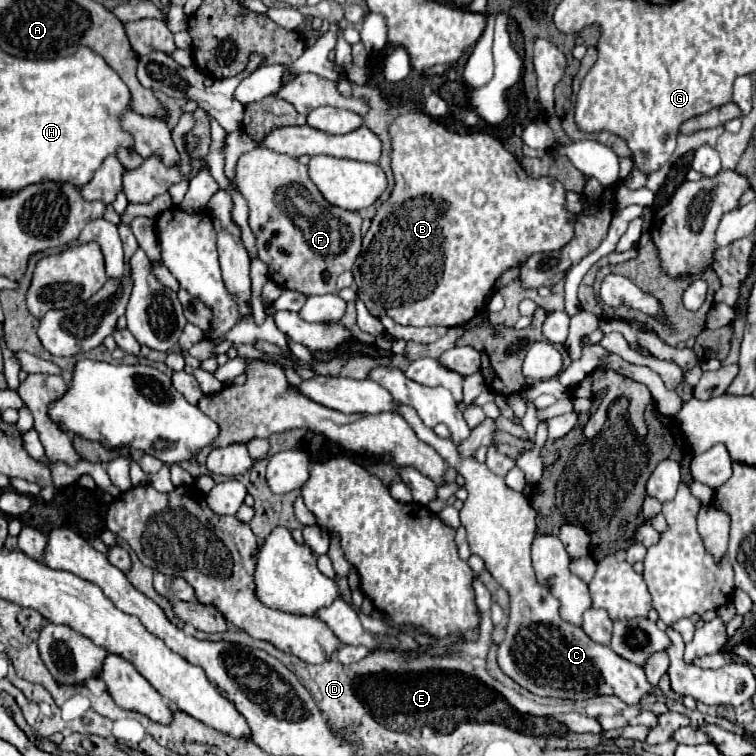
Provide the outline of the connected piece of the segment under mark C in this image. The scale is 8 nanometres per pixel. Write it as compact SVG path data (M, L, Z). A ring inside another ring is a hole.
M396 403L396 413L406 419L420 441L436 449L436 453L455 467L466 481L468 499L460 511L460 519L468 533L470 551L482 557L486 569L510 597L510 621L496 653L498 667L520 687L540 697L590 699L596 695L616 695L628 705L640 703L640 699L654 689L644 669L616 657L608 645L594 643L580 627L564 621L558 613L558 599L552 597L546 587L538 585L530 561L530 545L536 535L536 513L532 513L528 499L512 491L504 483L504 477L492 473L486 463L478 463L473 457L462 459L455 444L428 429L412 407Z

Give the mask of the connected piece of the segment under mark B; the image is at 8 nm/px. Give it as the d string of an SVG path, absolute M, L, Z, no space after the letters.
M408 113L398 117L390 125L392 137L392 171L396 187L386 203L378 207L376 217L372 219L372 227L364 235L360 257L352 267L354 281L358 285L358 297L366 303L368 311L374 317L382 317L382 311L392 317L398 325L412 325L412 327L426 327L426 325L444 325L444 327L460 327L466 321L474 319L482 309L488 293L492 291L496 279L510 267L522 265L530 255L544 253L544 251L558 251L568 245L574 237L574 215L566 209L566 189L554 177L530 177L520 167L516 157L504 149L500 140L479 132L458 134L444 129L444 125L436 123L432 117L424 113Z

